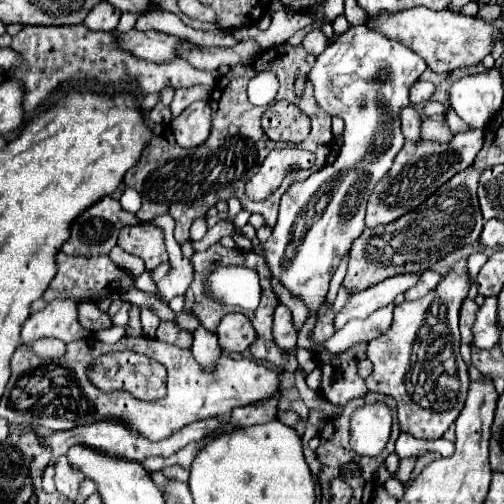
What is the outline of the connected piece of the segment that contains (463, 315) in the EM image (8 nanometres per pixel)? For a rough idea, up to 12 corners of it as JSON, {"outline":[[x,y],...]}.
{"outline":[[474,299],[460,309],[460,335],[464,345],[472,345],[472,325],[478,315]]}

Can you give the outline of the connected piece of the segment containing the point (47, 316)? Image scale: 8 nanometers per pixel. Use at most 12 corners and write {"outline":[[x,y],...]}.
{"outline":[[54,299],[32,313],[22,343],[56,337],[86,337],[76,299]]}

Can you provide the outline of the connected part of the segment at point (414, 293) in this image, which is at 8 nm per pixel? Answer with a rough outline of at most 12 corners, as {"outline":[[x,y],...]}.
{"outline":[[424,271],[418,285],[408,289],[408,301],[422,299],[436,289],[442,275]]}

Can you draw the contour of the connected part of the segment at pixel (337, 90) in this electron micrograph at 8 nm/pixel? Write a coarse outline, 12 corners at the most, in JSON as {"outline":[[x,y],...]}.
{"outline":[[350,27],[314,63],[344,119],[336,163],[294,181],[264,243],[316,311],[404,145],[426,63]]}

